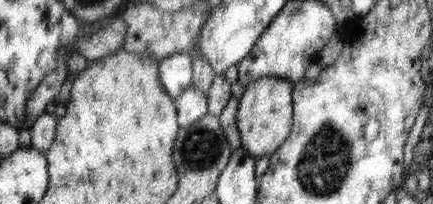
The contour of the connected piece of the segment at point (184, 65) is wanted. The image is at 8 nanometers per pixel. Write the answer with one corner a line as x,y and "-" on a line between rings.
175,53
160,61
159,72
163,86
175,100
192,86
193,65
194,60
189,53

